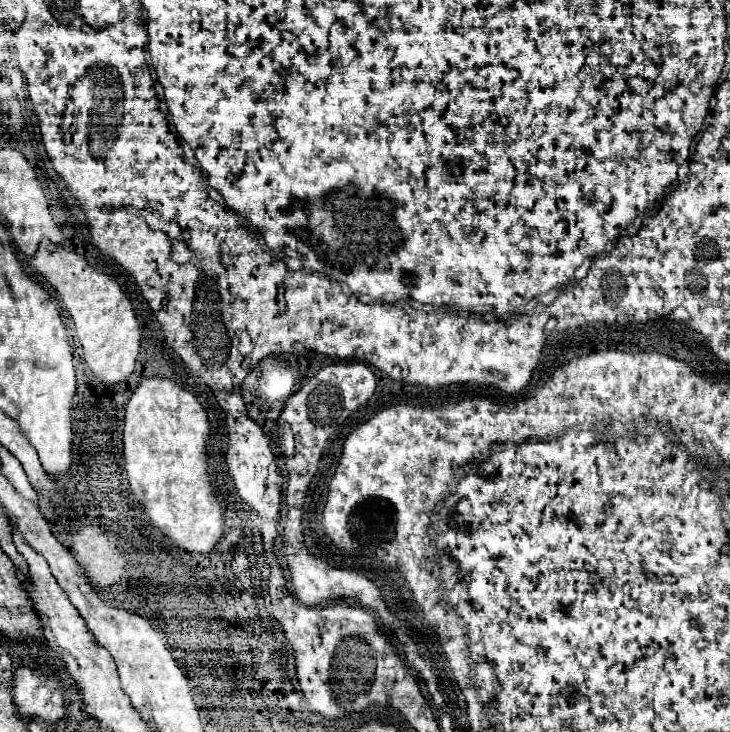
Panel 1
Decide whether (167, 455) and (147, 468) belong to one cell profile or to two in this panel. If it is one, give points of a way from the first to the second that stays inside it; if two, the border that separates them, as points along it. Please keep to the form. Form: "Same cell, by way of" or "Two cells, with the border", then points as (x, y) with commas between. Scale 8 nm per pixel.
Same cell, by way of (156, 458)

